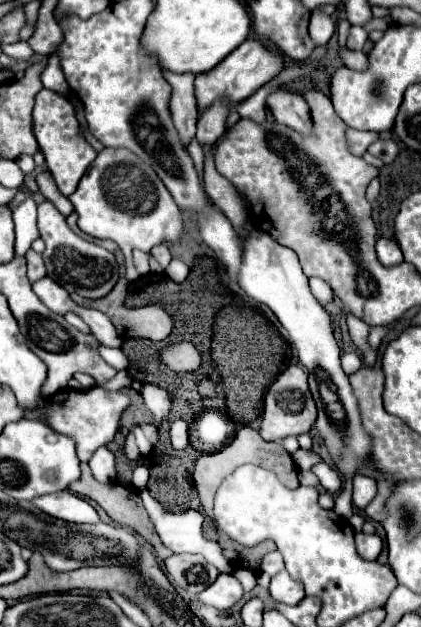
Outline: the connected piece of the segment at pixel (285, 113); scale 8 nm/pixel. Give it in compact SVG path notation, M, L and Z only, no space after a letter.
M279 89L275 95L267 99L267 107L273 111L273 117L277 119L277 123L301 135L313 135L311 111L301 95Z

